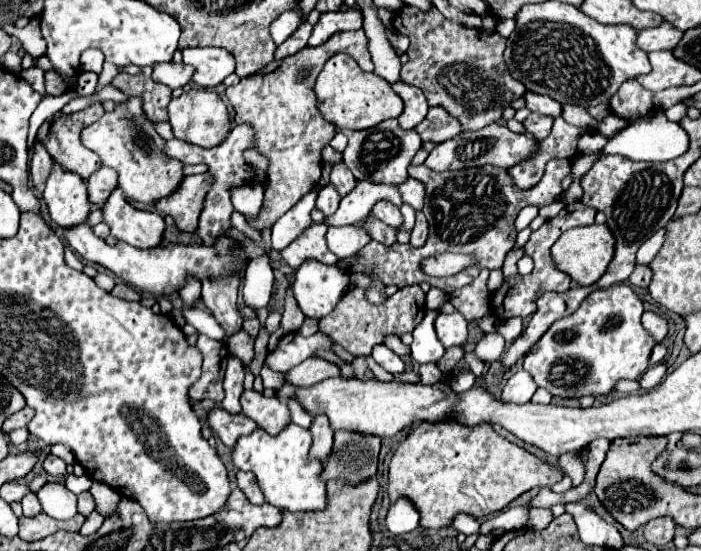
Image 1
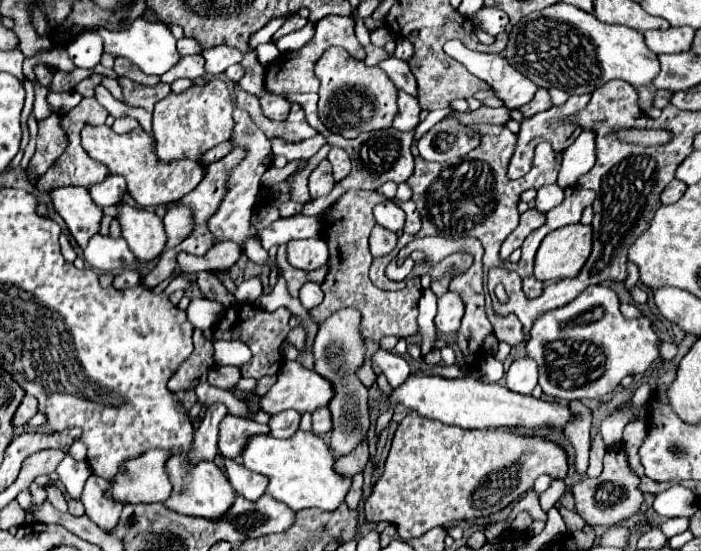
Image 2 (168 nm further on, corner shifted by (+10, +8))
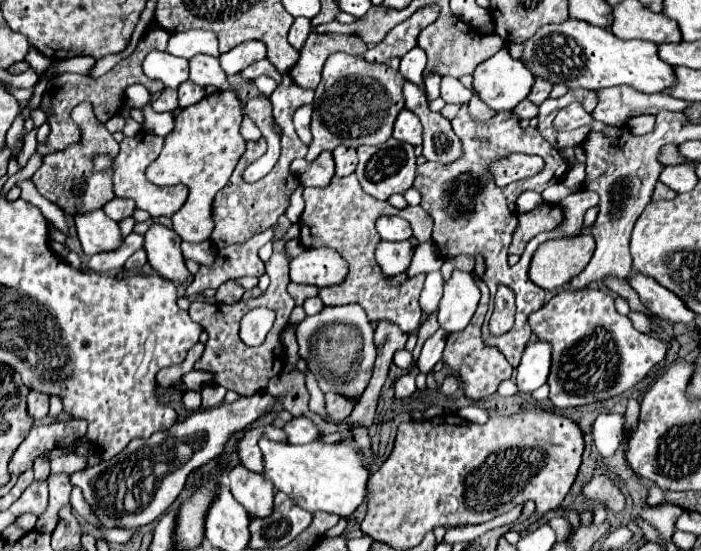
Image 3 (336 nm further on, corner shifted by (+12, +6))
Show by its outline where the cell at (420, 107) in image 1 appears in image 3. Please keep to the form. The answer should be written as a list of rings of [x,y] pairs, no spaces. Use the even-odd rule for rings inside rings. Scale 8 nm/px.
[[[408,109],[400,111],[394,123],[394,139],[410,143],[414,147],[422,145],[422,125],[420,125],[420,119],[412,111]]]

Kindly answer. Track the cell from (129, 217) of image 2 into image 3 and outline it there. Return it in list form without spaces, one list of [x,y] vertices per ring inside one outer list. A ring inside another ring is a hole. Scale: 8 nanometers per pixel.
[[[154,223],[144,237],[146,237],[144,249],[148,253],[148,263],[152,265],[152,269],[164,279],[170,279],[174,283],[188,281],[190,273],[184,265],[180,235],[176,235],[172,229],[160,223]]]

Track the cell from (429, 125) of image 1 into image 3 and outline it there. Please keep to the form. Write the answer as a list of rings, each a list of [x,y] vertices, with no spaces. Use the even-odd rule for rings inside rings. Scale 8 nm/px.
[[[524,99],[524,101],[516,107],[516,115],[518,115],[520,119],[532,119],[532,117],[536,117],[536,111],[538,111],[538,105],[532,103],[532,101],[528,101],[528,99]]]

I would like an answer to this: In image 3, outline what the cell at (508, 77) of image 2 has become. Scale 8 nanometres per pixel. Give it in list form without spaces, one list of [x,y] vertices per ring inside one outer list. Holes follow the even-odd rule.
[[[502,49],[488,61],[480,63],[472,77],[474,91],[494,111],[514,109],[528,97],[534,85],[534,75],[530,69],[526,69],[522,61],[512,59],[508,49]]]

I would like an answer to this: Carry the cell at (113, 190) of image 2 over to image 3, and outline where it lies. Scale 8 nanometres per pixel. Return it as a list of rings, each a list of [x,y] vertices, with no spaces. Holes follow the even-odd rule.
[[[116,197],[104,205],[104,213],[114,221],[122,221],[124,217],[132,217],[134,209],[136,209],[136,205],[132,203],[132,199],[120,199],[120,197]]]

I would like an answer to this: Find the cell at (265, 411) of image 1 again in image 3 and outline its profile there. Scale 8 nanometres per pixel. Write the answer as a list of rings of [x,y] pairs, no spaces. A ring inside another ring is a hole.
[[[296,417],[284,427],[290,443],[312,443],[322,437],[320,429],[308,417]]]

